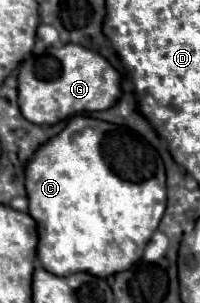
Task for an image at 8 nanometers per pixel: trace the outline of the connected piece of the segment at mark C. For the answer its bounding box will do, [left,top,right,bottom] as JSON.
[26,116,166,278]

